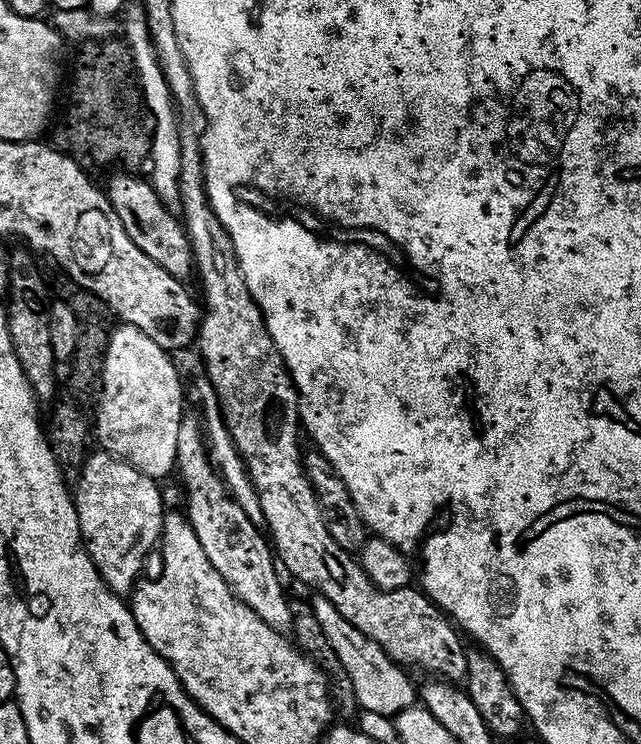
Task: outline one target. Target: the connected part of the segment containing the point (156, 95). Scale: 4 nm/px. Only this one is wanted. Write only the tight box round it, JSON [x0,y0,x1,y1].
[122,3,182,210]

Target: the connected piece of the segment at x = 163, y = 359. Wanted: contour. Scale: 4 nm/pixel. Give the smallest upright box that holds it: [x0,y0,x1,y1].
[94,325,186,482]

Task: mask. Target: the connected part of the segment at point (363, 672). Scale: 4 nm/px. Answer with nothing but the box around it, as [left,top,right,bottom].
[311,596,418,718]

